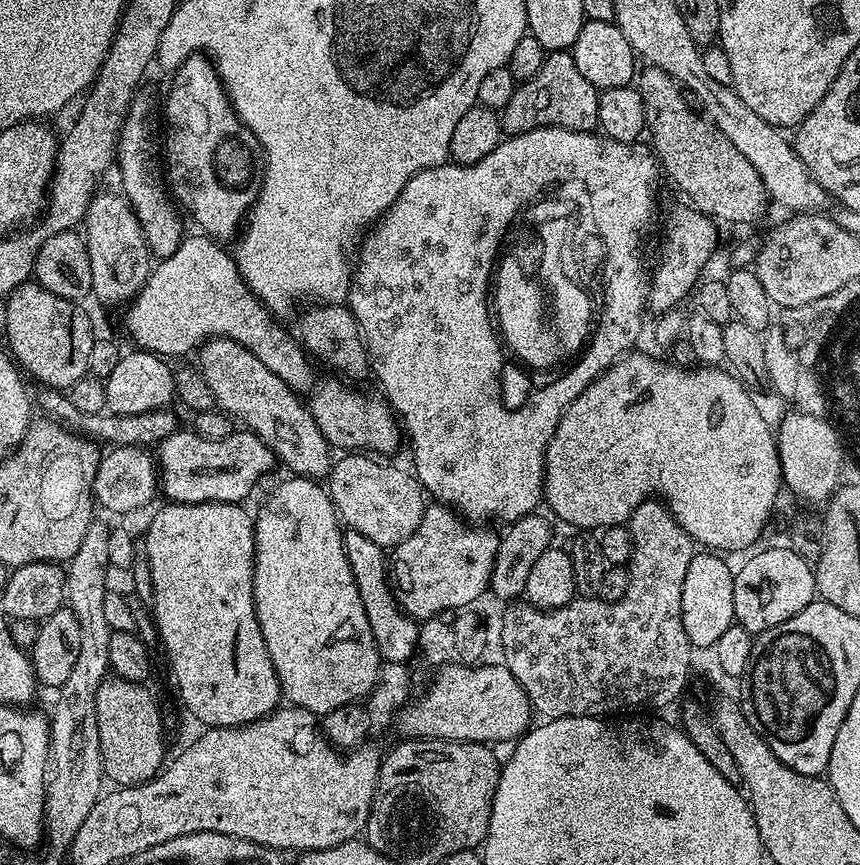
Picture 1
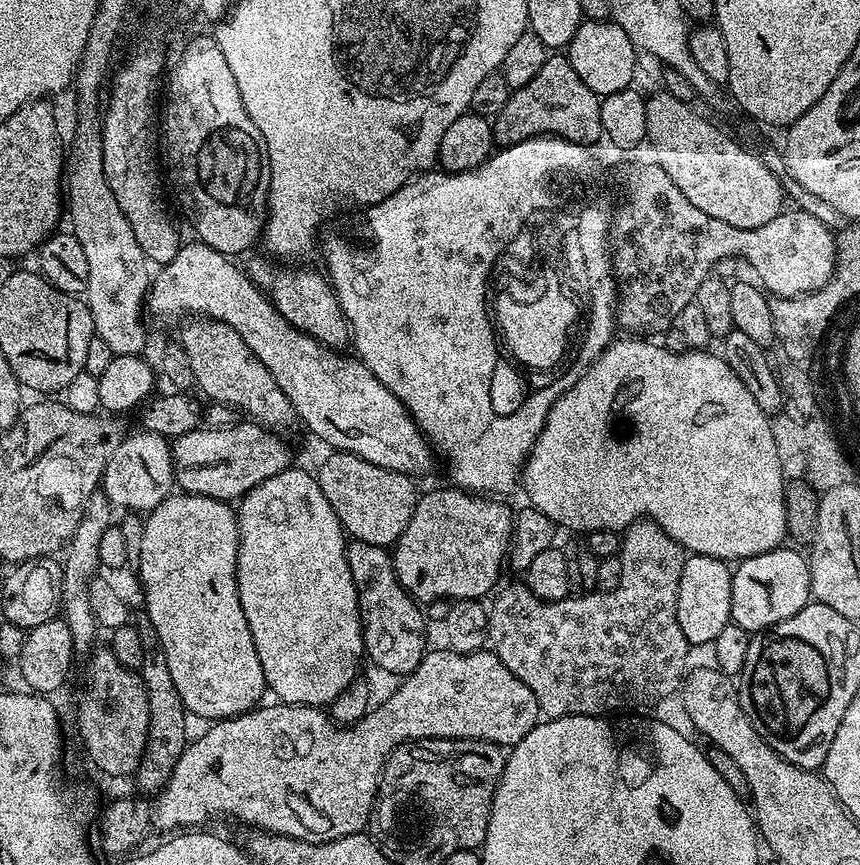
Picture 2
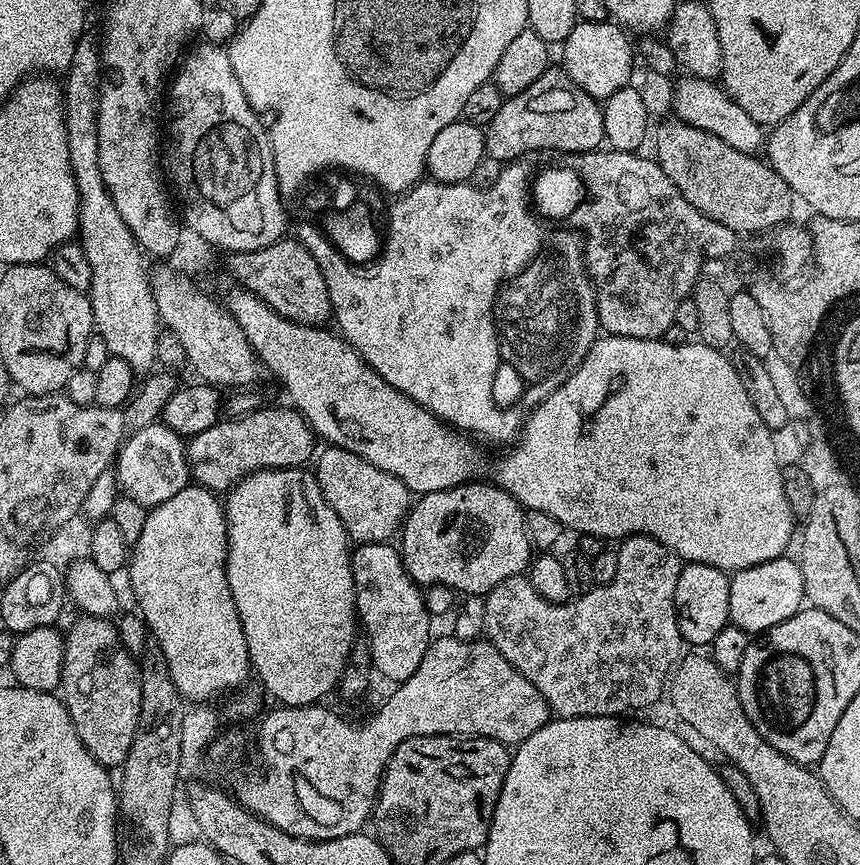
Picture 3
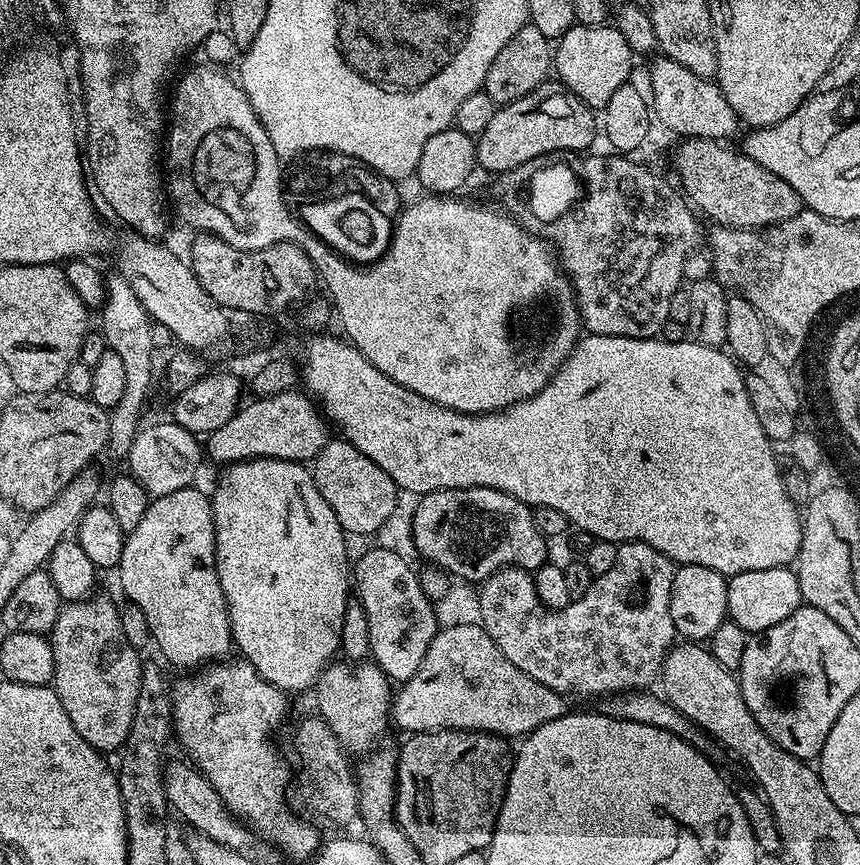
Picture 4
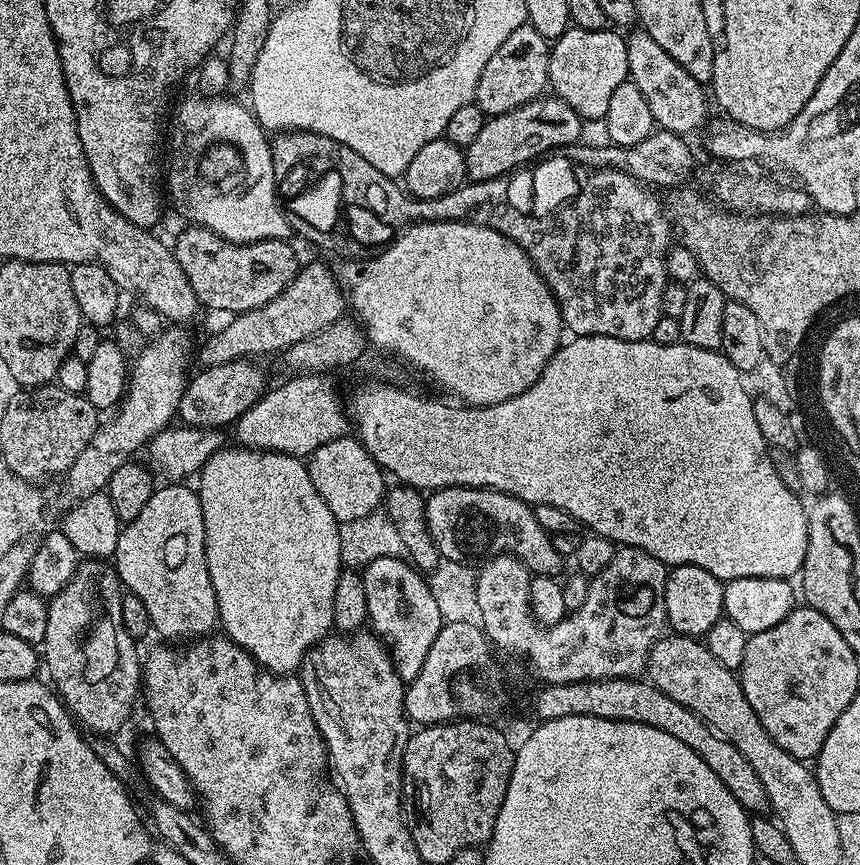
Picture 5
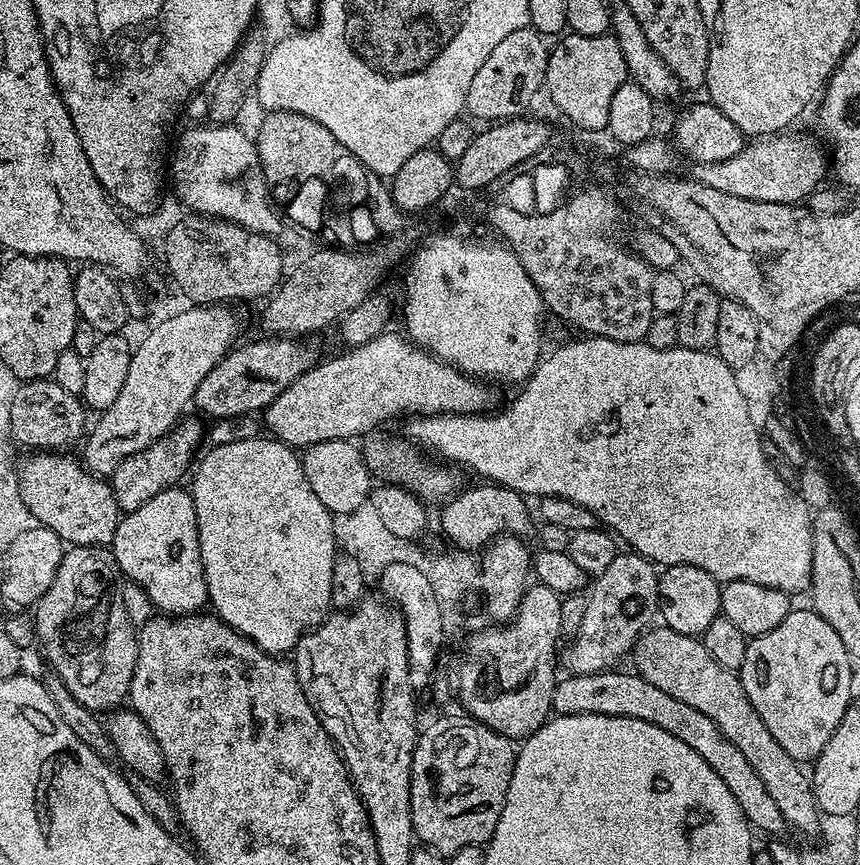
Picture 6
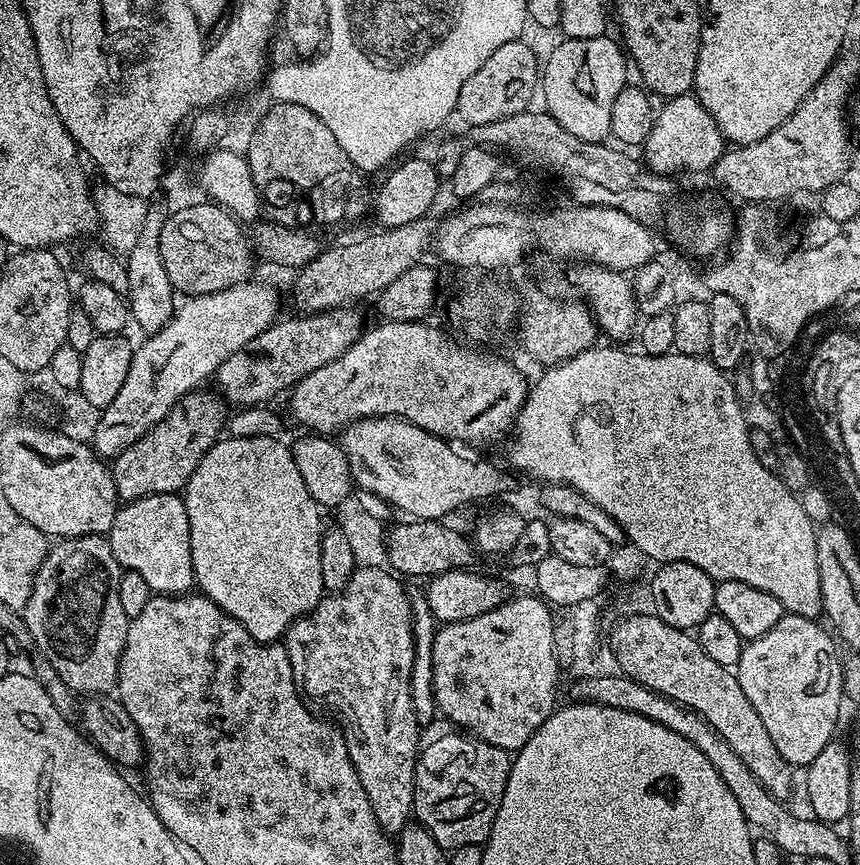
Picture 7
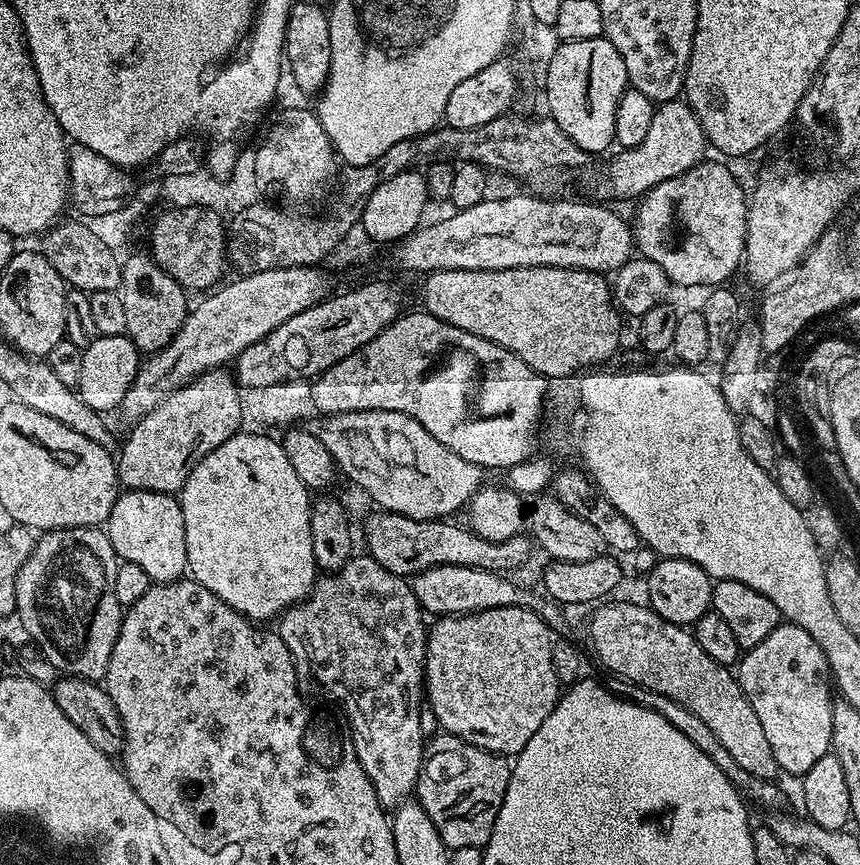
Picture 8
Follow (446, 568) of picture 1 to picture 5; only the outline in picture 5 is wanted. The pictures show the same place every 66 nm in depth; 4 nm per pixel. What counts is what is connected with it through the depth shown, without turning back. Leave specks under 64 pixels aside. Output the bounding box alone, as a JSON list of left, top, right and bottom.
[424,488,566,577]

